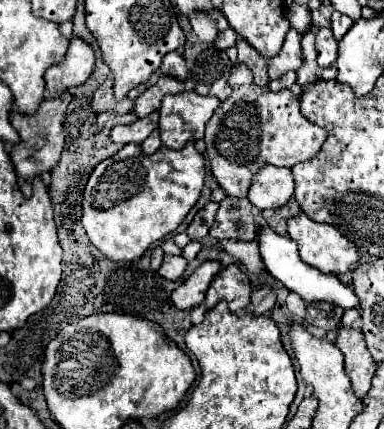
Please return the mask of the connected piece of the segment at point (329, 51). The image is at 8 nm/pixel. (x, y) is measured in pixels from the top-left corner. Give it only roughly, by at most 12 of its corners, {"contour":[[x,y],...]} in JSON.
{"contour":[[319,28],[317,64],[327,68],[337,60],[337,40],[331,28]]}

